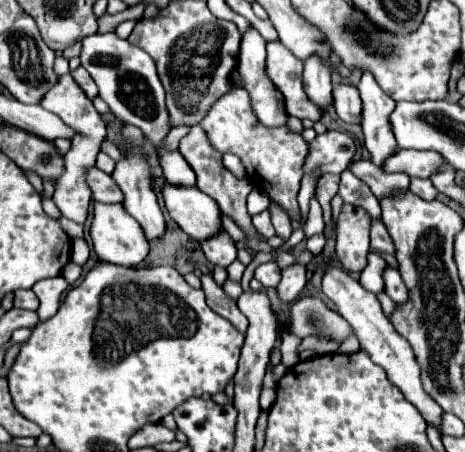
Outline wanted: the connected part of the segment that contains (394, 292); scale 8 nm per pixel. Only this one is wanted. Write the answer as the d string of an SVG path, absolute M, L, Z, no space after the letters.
M388 267L388 269L384 271L384 281L386 281L386 295L388 295L394 303L402 305L402 303L408 301L408 287L406 287L406 283L402 281L402 277L400 277L400 273L398 273L396 269Z

